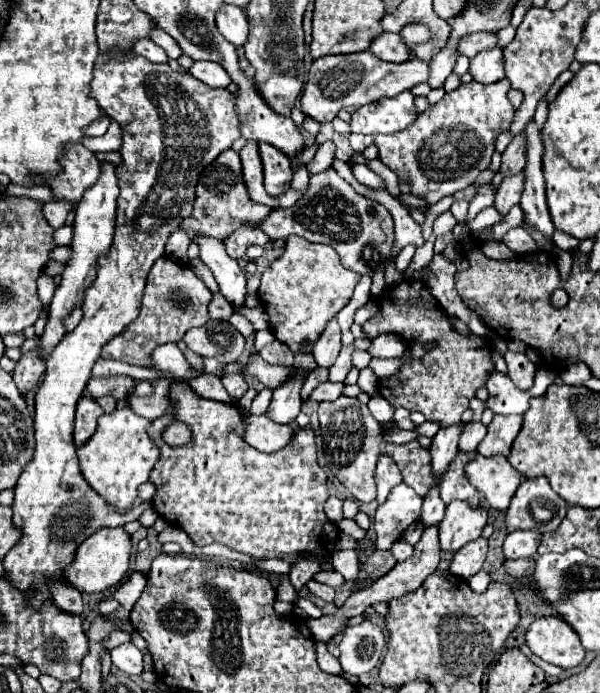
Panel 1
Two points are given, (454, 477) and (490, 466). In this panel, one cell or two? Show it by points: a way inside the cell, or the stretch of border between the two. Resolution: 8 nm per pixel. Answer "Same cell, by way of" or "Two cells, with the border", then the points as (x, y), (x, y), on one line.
Two cells, with the border (476, 452), (474, 459), (466, 463), (464, 471), (468, 481), (481, 494), (483, 501)

